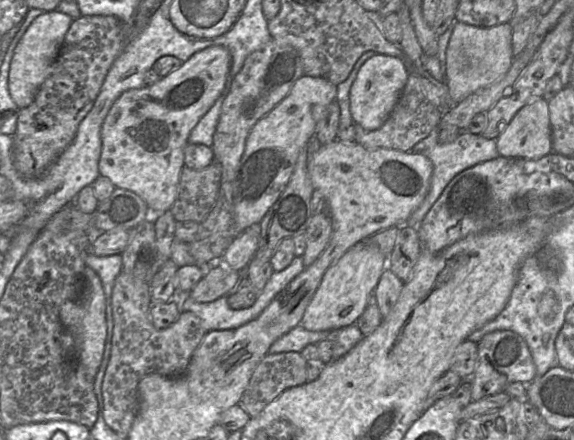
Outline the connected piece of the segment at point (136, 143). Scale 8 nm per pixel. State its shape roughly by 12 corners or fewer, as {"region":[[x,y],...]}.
{"region":[[210,46],[122,93],[99,174],[151,213],[177,198],[189,135],[231,63]]}

